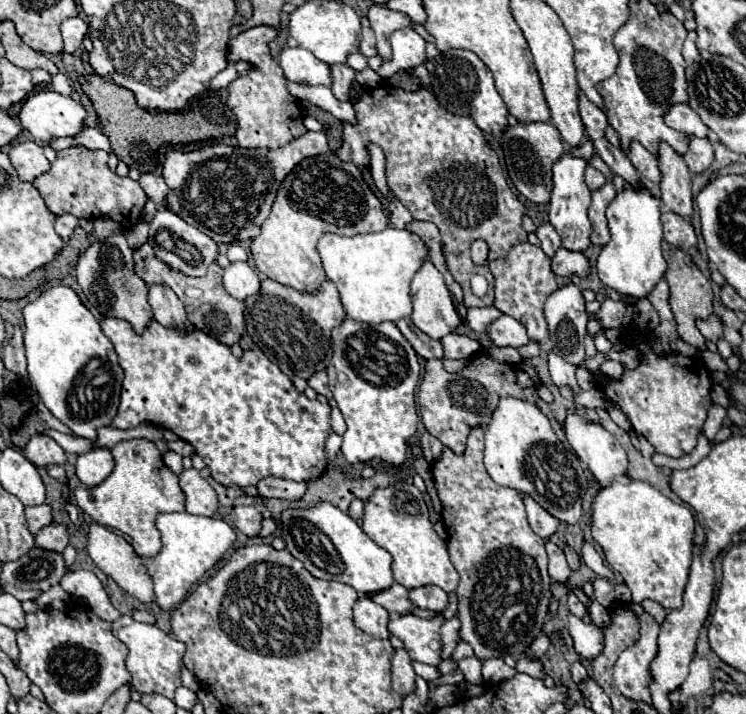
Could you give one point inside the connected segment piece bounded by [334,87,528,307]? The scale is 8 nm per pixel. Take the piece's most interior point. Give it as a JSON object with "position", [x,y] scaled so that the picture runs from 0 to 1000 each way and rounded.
{"position":[590,232]}

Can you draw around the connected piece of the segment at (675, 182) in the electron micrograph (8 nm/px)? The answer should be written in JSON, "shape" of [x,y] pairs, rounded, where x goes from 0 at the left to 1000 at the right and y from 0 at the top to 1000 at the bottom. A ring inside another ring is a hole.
{"shape":[[[885,200],[882,231],[887,242],[885,254],[885,279],[895,296],[903,296],[912,304],[928,304],[928,256],[925,239],[914,223],[895,200]]]}

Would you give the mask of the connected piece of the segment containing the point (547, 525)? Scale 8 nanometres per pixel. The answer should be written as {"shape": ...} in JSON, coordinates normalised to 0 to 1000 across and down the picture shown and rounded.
{"shape":[[[702,693],[702,707],[705,707],[705,718],[708,718],[708,730],[710,730],[710,738],[718,749],[735,755],[740,746],[745,746],[748,741],[748,730],[727,710],[721,707],[718,702],[713,702],[713,696]]]}

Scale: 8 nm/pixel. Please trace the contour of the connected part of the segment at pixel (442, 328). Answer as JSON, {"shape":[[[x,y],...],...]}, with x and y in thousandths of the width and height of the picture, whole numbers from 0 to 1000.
{"shape":[[[571,366],[552,391],[552,424],[555,455],[576,469],[579,475],[592,475],[606,466],[617,452],[617,444],[609,433],[606,413],[595,396],[595,385]]]}

